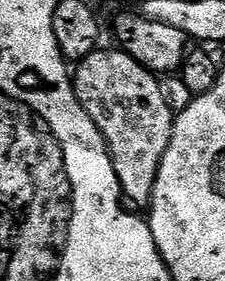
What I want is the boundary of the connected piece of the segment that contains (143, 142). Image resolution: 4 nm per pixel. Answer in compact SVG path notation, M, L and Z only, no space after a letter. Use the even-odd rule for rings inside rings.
M98 49L76 64L71 75L73 92L83 105L87 117L99 129L99 133L105 138L105 148L109 150L109 156L113 162L115 173L119 177L122 196L130 204L152 204L155 181L159 173L159 165L171 145L173 136L173 121L175 112L170 107L162 80L153 72L148 71L139 61L135 61L127 52L120 49L104 51Z

